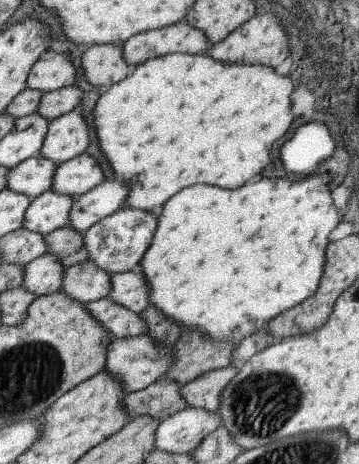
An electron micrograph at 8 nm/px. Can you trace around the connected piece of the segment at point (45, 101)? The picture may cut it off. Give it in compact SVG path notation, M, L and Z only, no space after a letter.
M77 86L62 87L55 91L44 92L36 113L45 119L55 119L80 106L83 92Z

